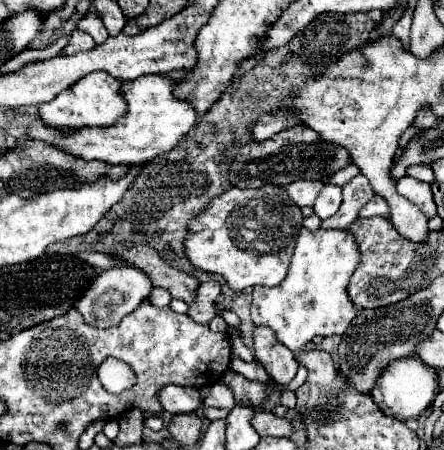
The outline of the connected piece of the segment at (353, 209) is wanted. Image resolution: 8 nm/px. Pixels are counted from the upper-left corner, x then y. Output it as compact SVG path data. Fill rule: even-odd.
M363 175L353 177L347 185L343 185L343 203L341 209L335 213L335 217L329 217L321 221L323 229L347 229L357 219L359 209L373 197L371 185L367 185L367 179Z

